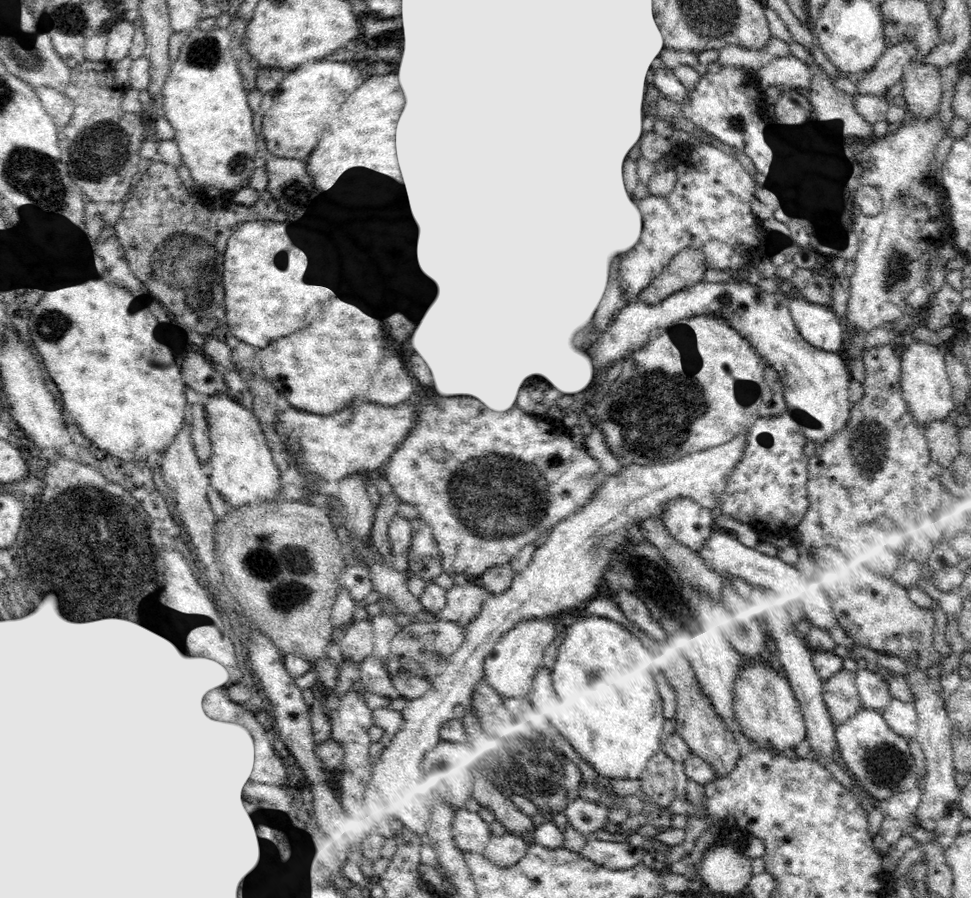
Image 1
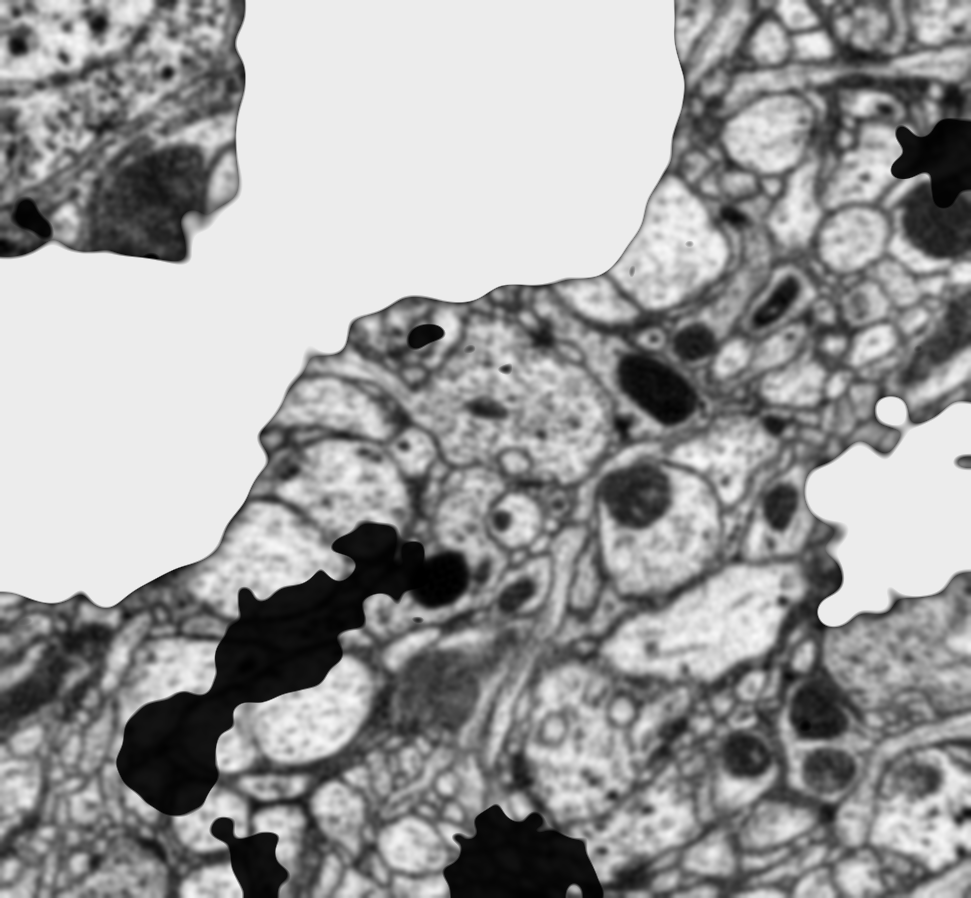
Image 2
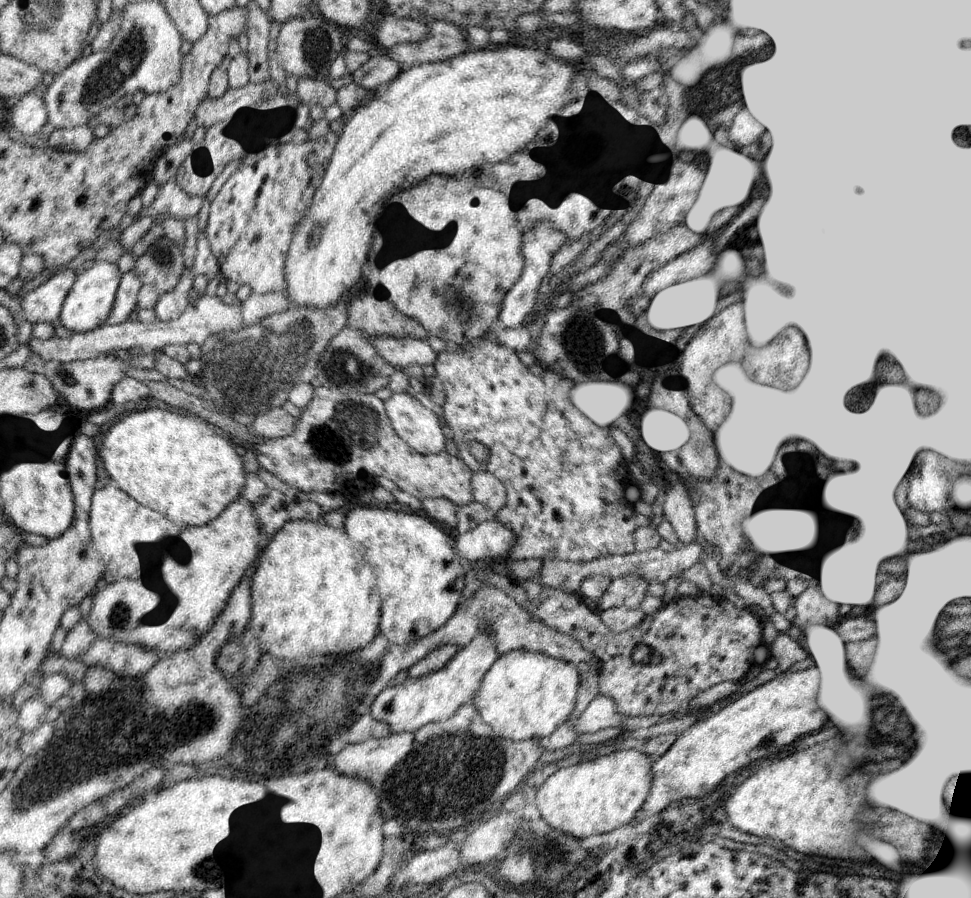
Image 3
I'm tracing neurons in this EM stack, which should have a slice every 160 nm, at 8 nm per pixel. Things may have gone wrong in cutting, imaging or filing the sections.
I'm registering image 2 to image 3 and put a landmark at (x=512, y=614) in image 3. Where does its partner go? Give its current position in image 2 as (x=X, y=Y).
(x=357, y=385)

